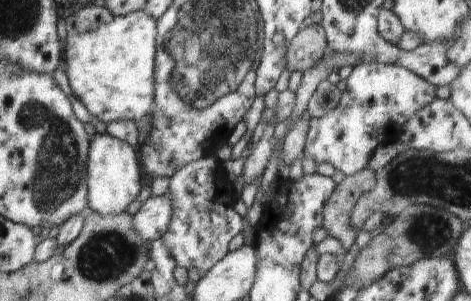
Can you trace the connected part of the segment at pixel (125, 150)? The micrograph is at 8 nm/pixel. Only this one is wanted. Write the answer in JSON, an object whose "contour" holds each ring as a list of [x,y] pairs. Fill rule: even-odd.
{"contour":[[[107,132],[95,134],[90,140],[87,156],[88,207],[101,215],[125,212],[142,189],[140,183],[141,165],[137,149]]]}

